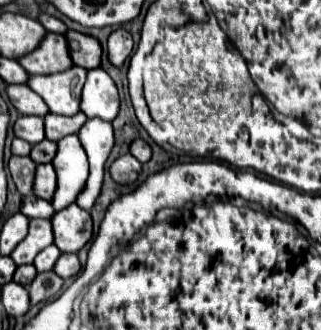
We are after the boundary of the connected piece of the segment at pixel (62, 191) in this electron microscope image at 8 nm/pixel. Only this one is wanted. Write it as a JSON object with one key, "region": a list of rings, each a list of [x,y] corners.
{"region":[[[69,135],[59,141],[53,167],[57,169],[57,193],[51,203],[61,211],[77,201],[77,195],[83,191],[89,177],[87,155],[77,135]]]}

